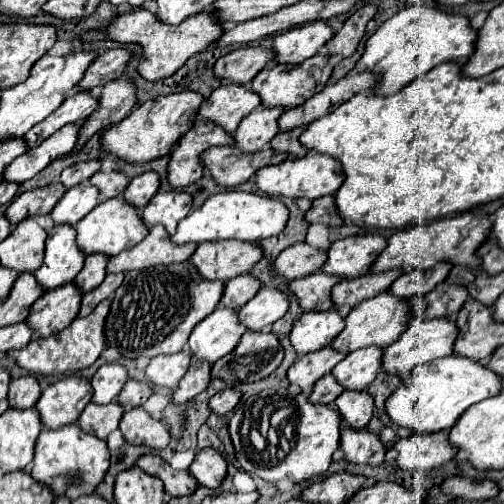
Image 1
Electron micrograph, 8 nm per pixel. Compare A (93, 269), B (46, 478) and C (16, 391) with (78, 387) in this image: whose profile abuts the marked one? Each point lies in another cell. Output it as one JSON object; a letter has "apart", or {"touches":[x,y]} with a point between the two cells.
{"A":"apart","B":{"touches":[58,428]},"C":{"touches":[37,398]}}

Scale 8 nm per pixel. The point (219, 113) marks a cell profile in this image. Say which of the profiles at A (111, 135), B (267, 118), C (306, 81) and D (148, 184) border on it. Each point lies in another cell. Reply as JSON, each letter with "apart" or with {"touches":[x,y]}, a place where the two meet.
{"A":{"touches":[198,108]},"B":{"touches":[244,117]},"C":{"touches":[256,94]},"D":"apart"}

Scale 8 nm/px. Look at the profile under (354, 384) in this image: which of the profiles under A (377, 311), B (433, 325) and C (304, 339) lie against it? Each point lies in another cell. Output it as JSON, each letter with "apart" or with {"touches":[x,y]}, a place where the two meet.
{"A":{"touches":[365,347]},"B":{"touches":[381,359]},"C":"apart"}

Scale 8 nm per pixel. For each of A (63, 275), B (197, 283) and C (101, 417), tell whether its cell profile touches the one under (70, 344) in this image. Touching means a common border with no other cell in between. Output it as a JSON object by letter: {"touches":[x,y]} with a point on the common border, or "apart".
{"A":"apart","B":{"touches":[105,322]},"C":"apart"}

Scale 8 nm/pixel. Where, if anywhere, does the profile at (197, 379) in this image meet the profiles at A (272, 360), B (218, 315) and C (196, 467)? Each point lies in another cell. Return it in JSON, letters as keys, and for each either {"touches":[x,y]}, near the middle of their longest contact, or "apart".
{"A":{"touches":[209,371]},"B":{"touches":[202,360]},"C":"apart"}

